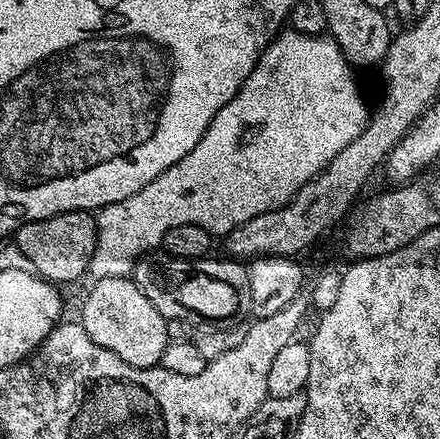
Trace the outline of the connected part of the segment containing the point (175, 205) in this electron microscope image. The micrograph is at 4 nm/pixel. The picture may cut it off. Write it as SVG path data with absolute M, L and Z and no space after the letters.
M286 29L273 36L236 97L216 113L196 149L176 161L176 165L164 169L156 181L148 181L140 193L132 193L132 197L124 197L124 201L116 201L97 212L98 240L90 259L89 278L129 276L130 262L150 253L153 247L161 248L168 229L176 229L176 225L200 225L222 237L236 229L236 225L244 225L244 221L252 221L252 217L290 202L305 183L326 170L338 153L362 135L368 107L366 111L354 74L355 68L338 48L338 42L325 34L305 35Z

